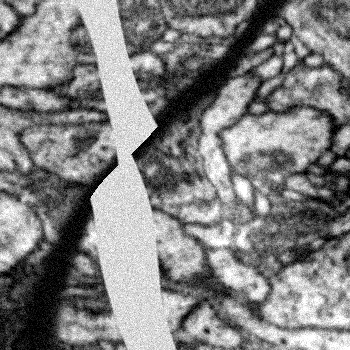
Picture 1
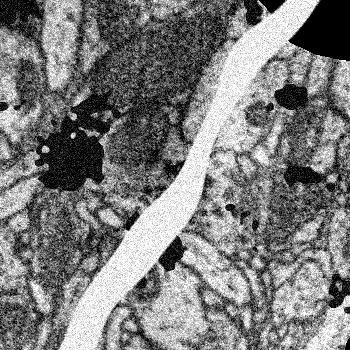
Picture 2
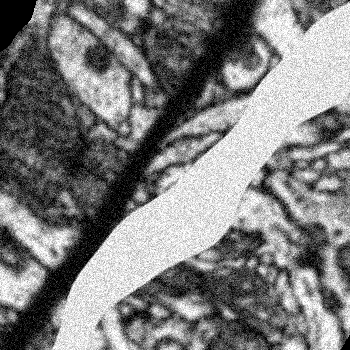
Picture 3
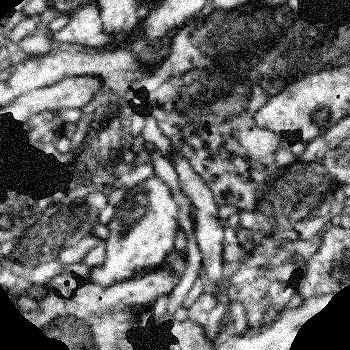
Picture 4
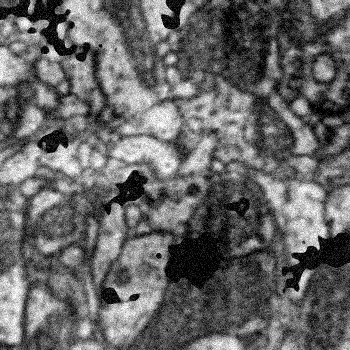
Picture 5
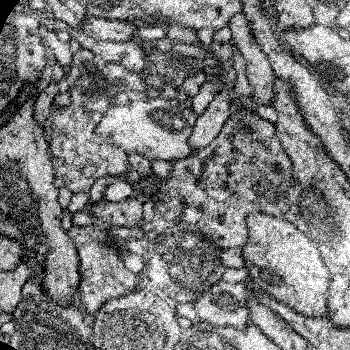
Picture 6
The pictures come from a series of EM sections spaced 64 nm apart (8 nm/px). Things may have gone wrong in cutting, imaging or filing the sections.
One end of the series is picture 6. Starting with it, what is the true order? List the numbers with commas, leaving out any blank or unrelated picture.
6, 1, 2, 4, 3, 5

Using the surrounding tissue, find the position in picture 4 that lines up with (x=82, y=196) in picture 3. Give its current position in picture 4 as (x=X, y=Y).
(x=194, y=72)

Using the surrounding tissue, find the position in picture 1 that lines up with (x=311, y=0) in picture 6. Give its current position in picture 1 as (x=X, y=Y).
(x=200, y=347)

